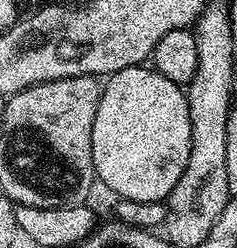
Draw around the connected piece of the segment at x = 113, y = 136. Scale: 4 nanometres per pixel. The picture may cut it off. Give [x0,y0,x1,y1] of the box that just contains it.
[92,65,191,201]

